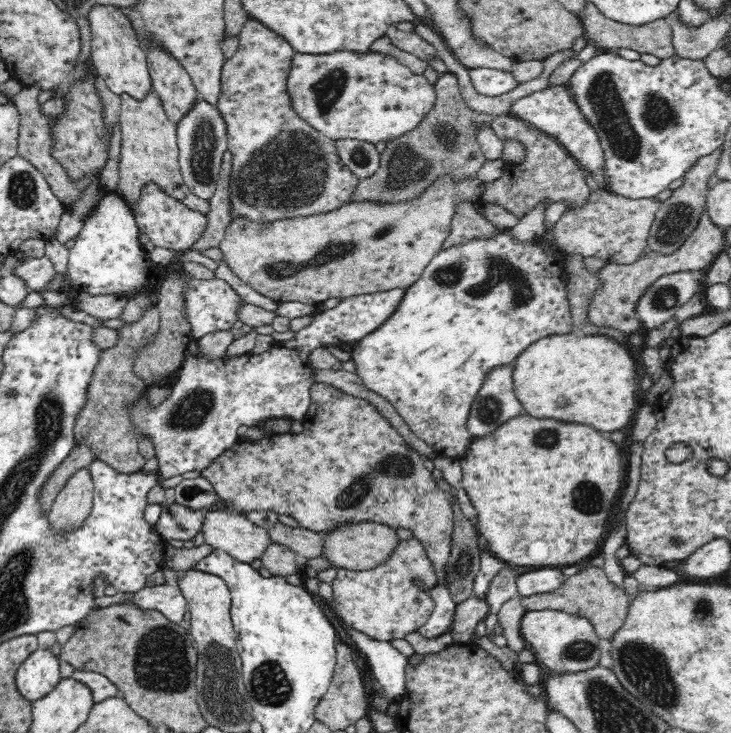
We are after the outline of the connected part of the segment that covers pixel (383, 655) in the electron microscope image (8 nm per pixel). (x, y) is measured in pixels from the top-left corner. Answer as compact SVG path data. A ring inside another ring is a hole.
M344 623L343 627L346 629L346 634L366 654L374 677L382 685L385 698L395 704L402 702L406 693L408 658L388 641L376 640L348 623Z

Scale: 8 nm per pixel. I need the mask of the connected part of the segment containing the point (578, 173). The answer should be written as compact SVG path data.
M512 114L496 116L490 127L501 141L513 140L520 144L524 154L519 163L508 165L498 180L484 183L484 190L476 202L502 207L518 221L539 207L547 209L557 202L564 203L566 210L572 209L572 211L587 206L591 190L586 184L584 169L558 139L546 135L532 124Z

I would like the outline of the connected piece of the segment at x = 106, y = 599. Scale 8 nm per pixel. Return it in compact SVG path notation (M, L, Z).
M164 566L165 581L153 587L142 588L138 592L119 592L114 596L98 596L96 606L102 608L118 601L134 601L144 609L156 609L176 623L184 620L187 600L177 583L176 571Z

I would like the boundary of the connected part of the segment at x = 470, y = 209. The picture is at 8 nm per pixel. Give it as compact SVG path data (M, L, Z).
M460 200L456 203L451 231L444 240L442 250L470 243L471 240L489 240L488 238L494 238L503 230L481 216L475 209L474 201Z

